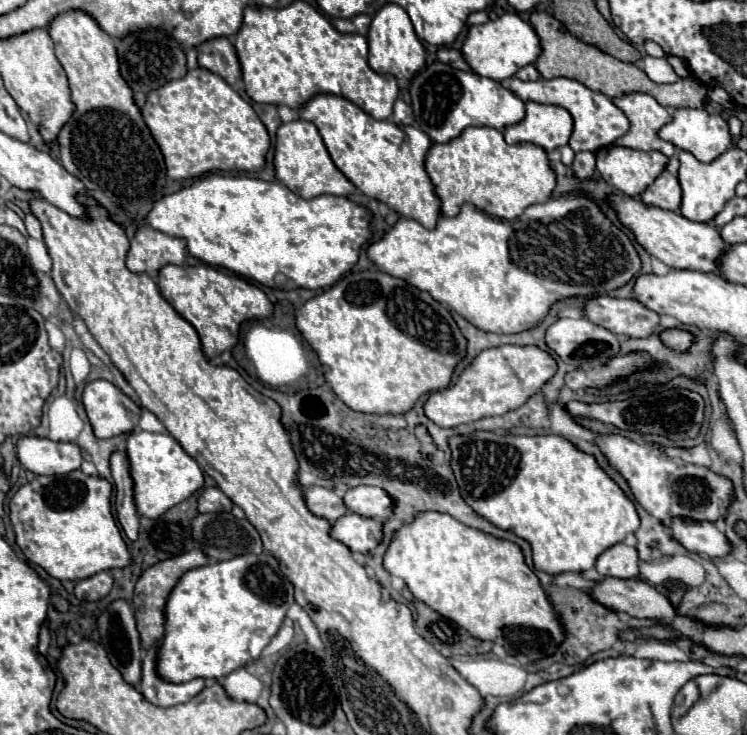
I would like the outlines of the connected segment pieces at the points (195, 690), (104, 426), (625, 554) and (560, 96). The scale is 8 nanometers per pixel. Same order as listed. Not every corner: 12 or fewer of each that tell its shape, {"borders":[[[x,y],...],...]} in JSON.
{"borders":[[[156,647],[142,663],[140,693],[158,707],[190,701],[204,679],[168,683],[156,673]],[[90,381],[82,405],[96,437],[138,427],[142,409],[110,381]],[[618,543],[596,559],[604,577],[638,575],[638,551]],[[556,77],[510,79],[522,101],[560,105],[574,119],[570,147],[612,145],[630,129],[604,93]]]}

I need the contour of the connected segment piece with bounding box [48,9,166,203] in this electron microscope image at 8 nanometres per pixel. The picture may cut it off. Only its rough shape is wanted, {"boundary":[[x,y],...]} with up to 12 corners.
{"boundary":[[84,11],[48,33],[74,113],[58,161],[112,203],[166,167],[114,39]]}

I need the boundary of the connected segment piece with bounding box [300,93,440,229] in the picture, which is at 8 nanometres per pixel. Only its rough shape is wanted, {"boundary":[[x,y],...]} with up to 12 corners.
{"boundary":[[320,93],[300,107],[368,197],[436,227],[432,141]]}

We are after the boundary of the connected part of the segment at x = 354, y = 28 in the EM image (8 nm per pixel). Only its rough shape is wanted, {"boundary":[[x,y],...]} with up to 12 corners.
{"boundary":[[364,15],[354,19],[334,19],[334,27],[340,33],[360,33],[360,21],[370,17]]}

